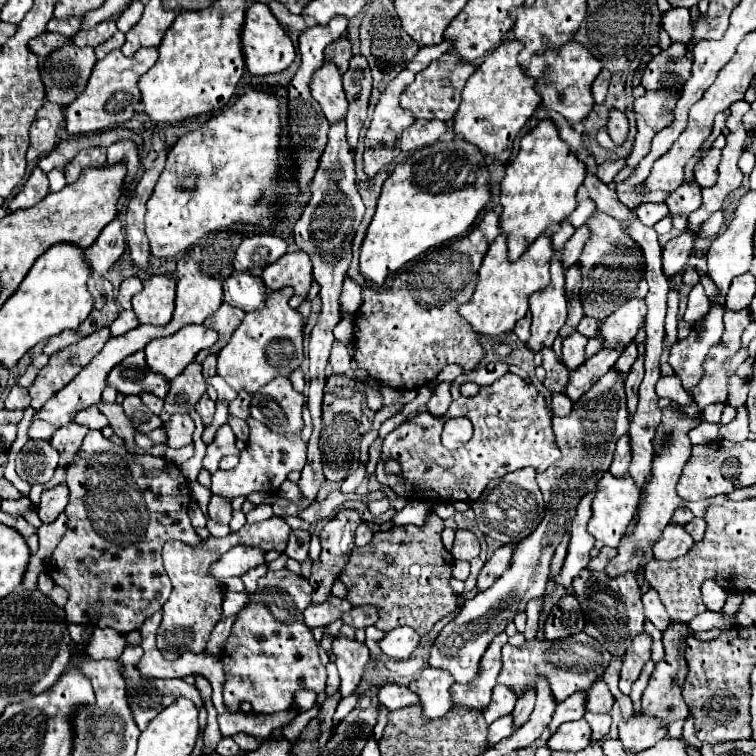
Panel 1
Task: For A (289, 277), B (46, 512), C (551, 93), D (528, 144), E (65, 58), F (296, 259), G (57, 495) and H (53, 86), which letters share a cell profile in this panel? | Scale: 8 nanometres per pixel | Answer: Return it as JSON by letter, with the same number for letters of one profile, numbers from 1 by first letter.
{"A":1,"B":2,"C":3,"D":4,"E":5,"F":1,"G":2,"H":5}

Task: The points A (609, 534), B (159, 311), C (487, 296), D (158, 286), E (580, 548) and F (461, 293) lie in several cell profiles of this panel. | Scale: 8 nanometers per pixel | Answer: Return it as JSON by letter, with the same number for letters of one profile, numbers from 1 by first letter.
{"A":1,"B":2,"C":3,"D":2,"E":4,"F":5}

